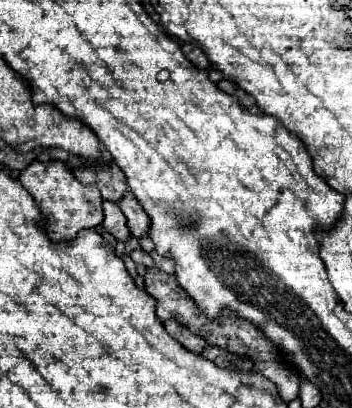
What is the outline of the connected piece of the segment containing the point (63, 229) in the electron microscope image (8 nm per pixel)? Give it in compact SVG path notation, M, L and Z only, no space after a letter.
M34 160L20 172L20 184L34 196L38 208L46 218L46 232L54 242L72 240L84 228L102 224L102 196L96 186L84 186L76 180L64 162L38 162Z

